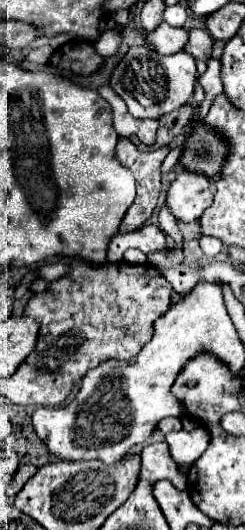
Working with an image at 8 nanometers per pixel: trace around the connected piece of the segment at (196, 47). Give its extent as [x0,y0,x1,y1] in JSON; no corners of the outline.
[184,28,214,74]

